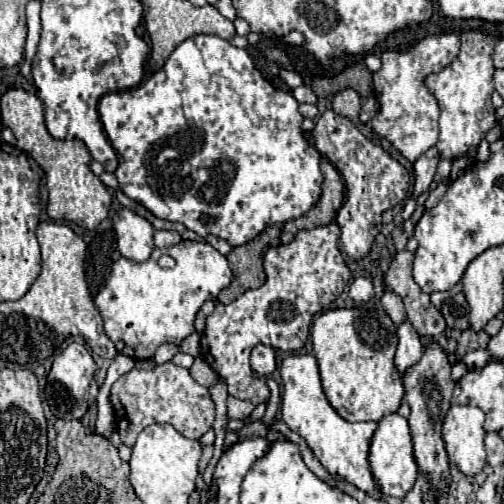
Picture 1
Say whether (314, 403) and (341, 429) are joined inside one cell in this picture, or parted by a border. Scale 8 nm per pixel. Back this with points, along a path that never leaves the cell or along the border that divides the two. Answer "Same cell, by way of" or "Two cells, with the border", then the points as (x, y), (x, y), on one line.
Same cell, by way of (317, 411)

